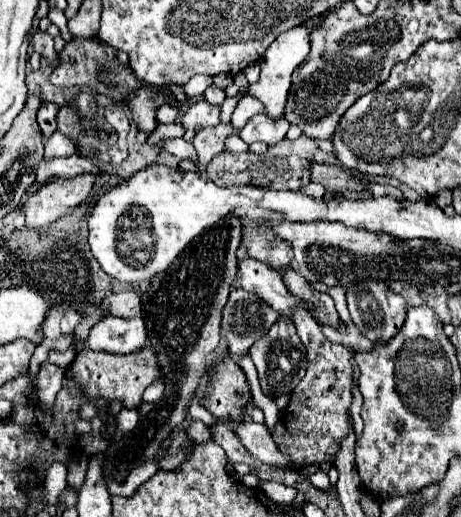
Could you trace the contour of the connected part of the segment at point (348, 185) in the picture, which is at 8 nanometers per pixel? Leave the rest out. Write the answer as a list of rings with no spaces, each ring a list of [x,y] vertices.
[[[313,163],[311,165],[313,181],[323,183],[327,191],[331,193],[343,193],[343,191],[363,191],[365,183],[359,179],[353,179],[347,171],[335,165],[323,165],[323,163]]]

